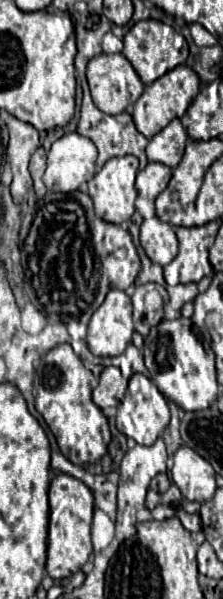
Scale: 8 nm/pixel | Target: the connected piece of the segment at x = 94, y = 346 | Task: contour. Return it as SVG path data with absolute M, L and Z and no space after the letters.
M120 289L108 291L104 303L94 311L94 315L92 315L90 323L88 323L88 347L90 347L90 351L94 355L116 357L116 355L124 353L124 349L130 343L132 333L134 333L132 311L132 301L124 291L120 291Z

